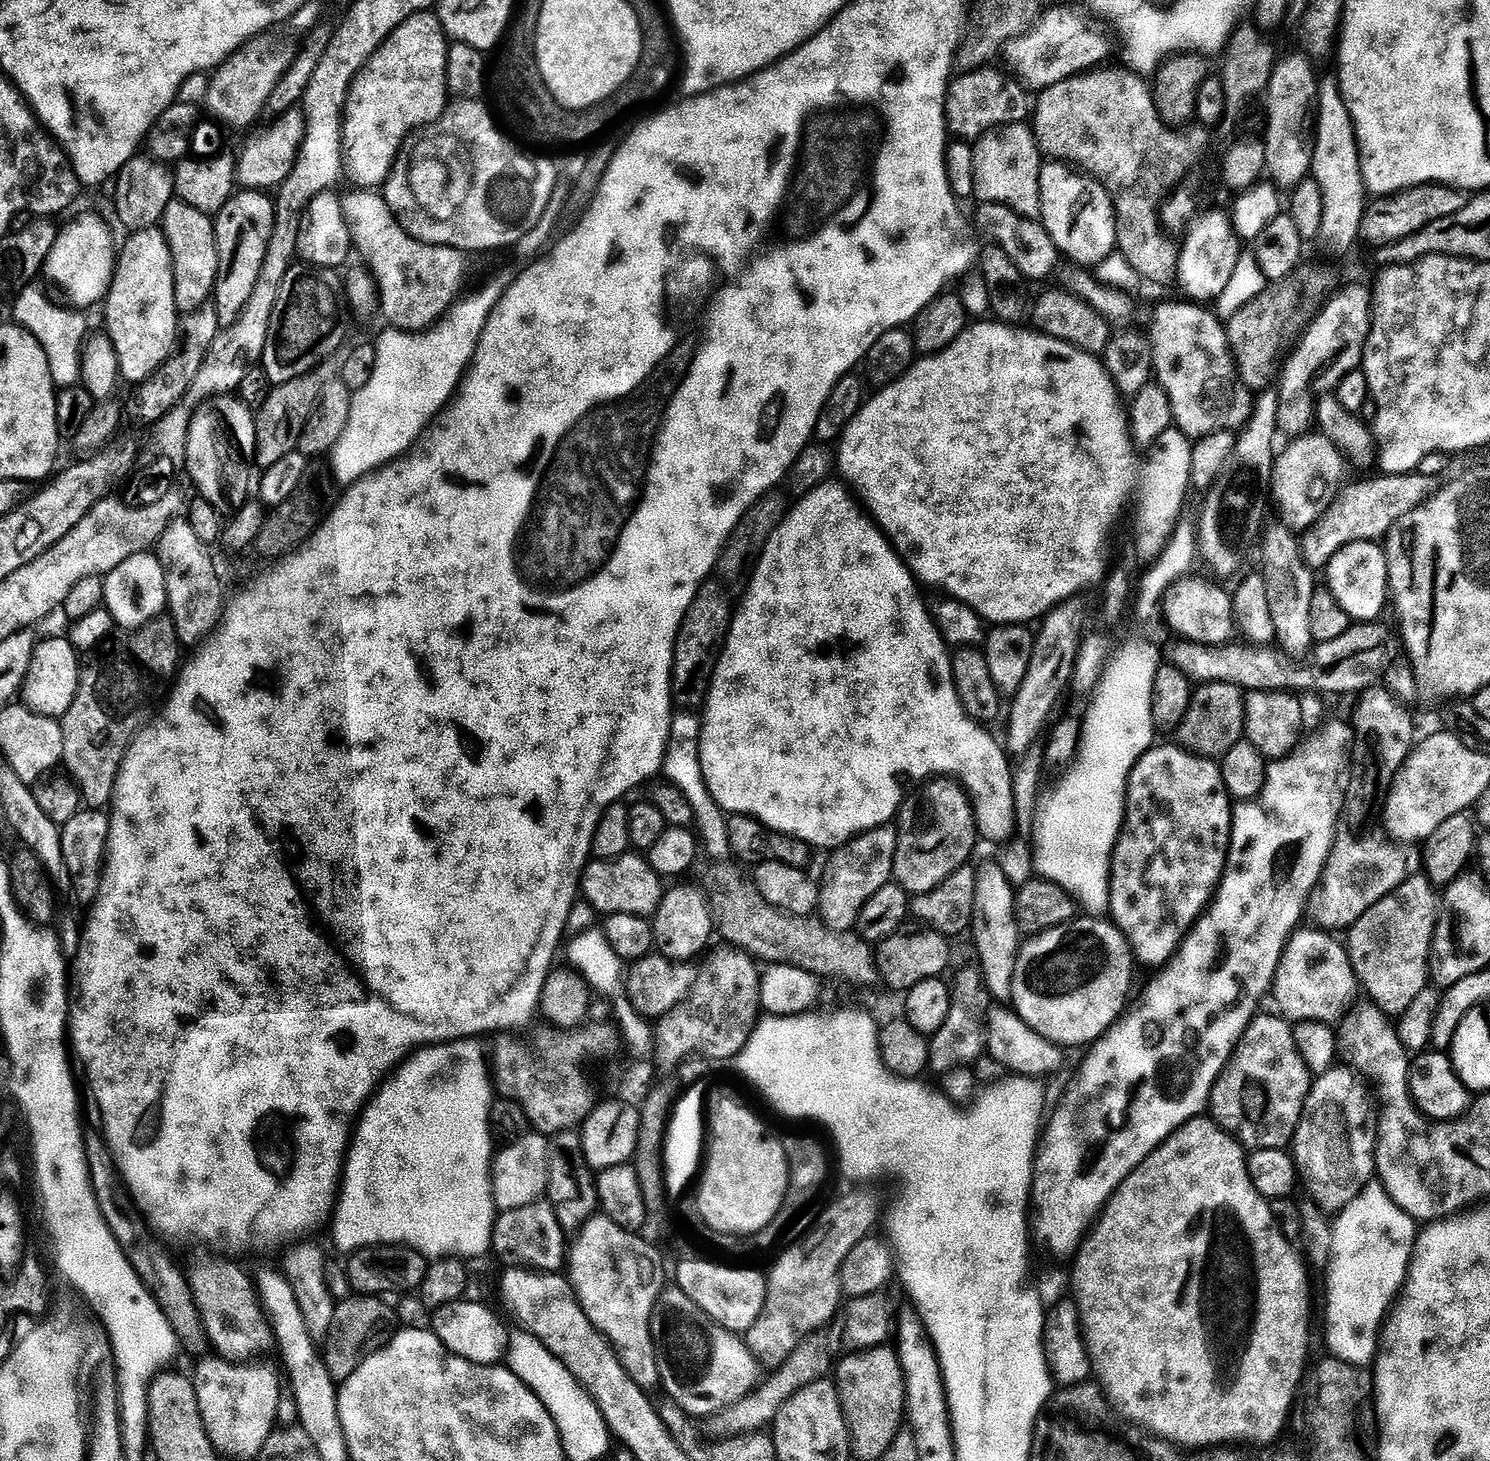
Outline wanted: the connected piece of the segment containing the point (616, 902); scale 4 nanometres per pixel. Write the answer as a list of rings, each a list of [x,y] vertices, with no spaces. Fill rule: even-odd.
[[[640,854],[619,856],[616,860],[589,859],[588,863],[584,865],[584,871],[580,877],[580,892],[583,899],[597,913],[603,914],[605,917],[614,914],[655,917],[665,891],[665,881]]]

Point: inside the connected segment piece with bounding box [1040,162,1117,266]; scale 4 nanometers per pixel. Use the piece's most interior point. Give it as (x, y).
(1085, 241)

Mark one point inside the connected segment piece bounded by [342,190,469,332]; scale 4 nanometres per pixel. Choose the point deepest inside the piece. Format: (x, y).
(417, 282)

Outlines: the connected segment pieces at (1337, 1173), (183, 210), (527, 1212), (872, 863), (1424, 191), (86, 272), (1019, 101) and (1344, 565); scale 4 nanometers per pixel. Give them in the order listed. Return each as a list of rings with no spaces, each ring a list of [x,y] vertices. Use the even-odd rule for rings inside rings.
[[[1333,1067],[1326,1074],[1315,1077],[1312,1081],[1312,1090],[1308,1093],[1308,1101],[1304,1103],[1304,1110],[1322,1108],[1328,1102],[1340,1102],[1340,1106],[1366,1103],[1366,1108],[1358,1116],[1348,1118],[1352,1138],[1344,1138],[1340,1128],[1334,1130],[1332,1120],[1308,1118],[1305,1112],[1302,1114],[1294,1137],[1296,1166],[1303,1183],[1304,1180],[1308,1183],[1307,1191],[1321,1193],[1325,1198],[1338,1198],[1343,1192],[1353,1192],[1357,1196],[1374,1179],[1374,1173],[1378,1168],[1378,1136],[1374,1131],[1374,1118],[1372,1122],[1374,1104],[1367,1086],[1362,1082],[1364,1080],[1356,1072],[1348,1076],[1350,1071],[1352,1071],[1351,1067],[1346,1072],[1337,1072]],[[1352,1140],[1358,1148],[1358,1154],[1350,1152]]]
[[[173,198],[166,206],[162,231],[172,255],[177,309],[184,314],[192,312],[210,300],[220,278],[216,226],[213,217],[190,206],[185,200]]]
[[[547,1202],[527,1204],[509,1212],[500,1212],[492,1228],[492,1252],[505,1260],[505,1265],[513,1268],[527,1268],[545,1274],[556,1274],[566,1264],[566,1244],[564,1248],[565,1225],[556,1217],[556,1211]]]
[[[895,827],[871,828],[856,836],[842,848],[835,849],[832,860],[832,873],[828,881],[820,884],[819,919],[835,932],[850,932],[856,927],[862,906],[882,890],[882,886],[893,883],[896,870],[896,842],[898,832]]]
[[[1421,184],[1418,188],[1409,188],[1387,197],[1381,208],[1368,210],[1361,222],[1361,241],[1369,240],[1372,246],[1383,246],[1405,240],[1418,230],[1430,226],[1430,222],[1438,222],[1438,218],[1446,218],[1450,214],[1458,214],[1462,206],[1466,206],[1470,196],[1463,188],[1454,188],[1451,184]]]
[[[96,214],[80,216],[60,228],[58,238],[54,242],[54,250],[50,250],[48,255],[46,273],[48,272],[49,278],[73,300],[73,305],[80,306],[83,300],[88,299],[100,302],[107,297],[117,262],[114,248],[112,252],[112,244],[112,229]]]
[[[985,66],[957,75],[948,89],[948,127],[953,137],[964,142],[975,142],[990,130],[1003,124],[1023,124],[1033,115],[1034,96],[1021,79],[1009,75],[1003,67]]]
[[[1358,541],[1346,545],[1334,554],[1326,565],[1326,587],[1338,598],[1338,606],[1346,610],[1353,622],[1376,620],[1384,612],[1384,603],[1390,600],[1388,586],[1388,560],[1385,549],[1373,541]]]

